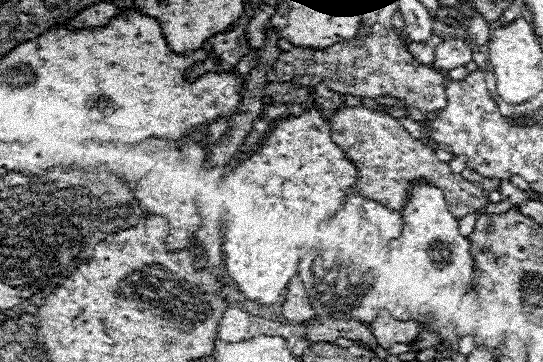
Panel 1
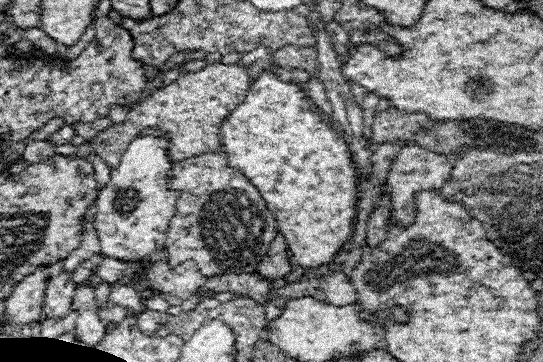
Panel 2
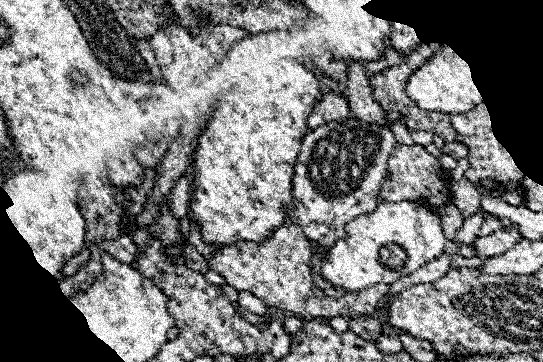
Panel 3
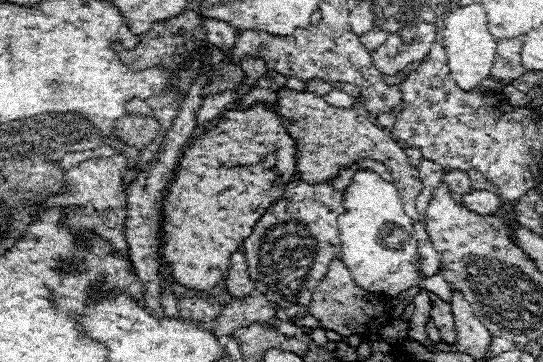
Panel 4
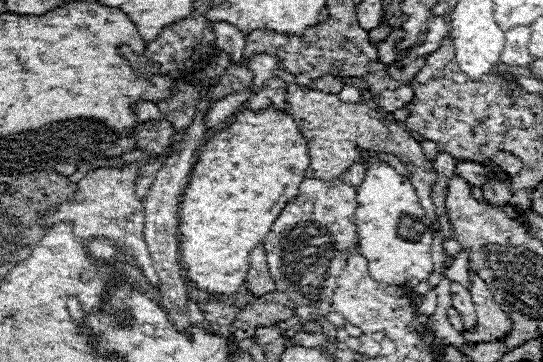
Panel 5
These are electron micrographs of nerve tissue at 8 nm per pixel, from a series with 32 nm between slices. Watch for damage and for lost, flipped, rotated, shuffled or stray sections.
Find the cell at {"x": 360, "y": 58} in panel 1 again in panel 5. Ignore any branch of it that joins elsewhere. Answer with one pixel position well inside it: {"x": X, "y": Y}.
{"x": 339, "y": 47}

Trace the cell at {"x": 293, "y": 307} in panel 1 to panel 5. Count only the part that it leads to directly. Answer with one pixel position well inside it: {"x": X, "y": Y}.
{"x": 259, "y": 281}

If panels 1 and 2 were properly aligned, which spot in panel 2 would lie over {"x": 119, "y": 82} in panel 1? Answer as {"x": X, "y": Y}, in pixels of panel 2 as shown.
{"x": 462, "y": 62}

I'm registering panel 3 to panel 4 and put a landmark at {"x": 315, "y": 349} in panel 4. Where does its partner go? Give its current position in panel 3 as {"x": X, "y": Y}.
{"x": 432, "y": 127}

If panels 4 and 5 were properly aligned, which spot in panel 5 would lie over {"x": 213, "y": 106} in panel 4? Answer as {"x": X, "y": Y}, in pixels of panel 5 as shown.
{"x": 225, "y": 108}

